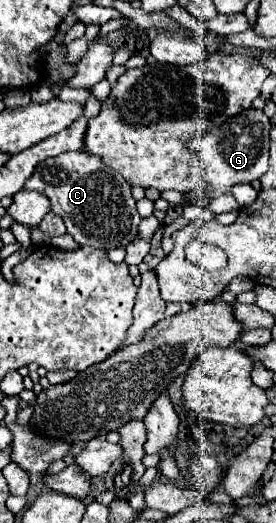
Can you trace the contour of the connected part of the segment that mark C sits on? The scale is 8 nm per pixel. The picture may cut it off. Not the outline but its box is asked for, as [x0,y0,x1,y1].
[25,152,141,248]

